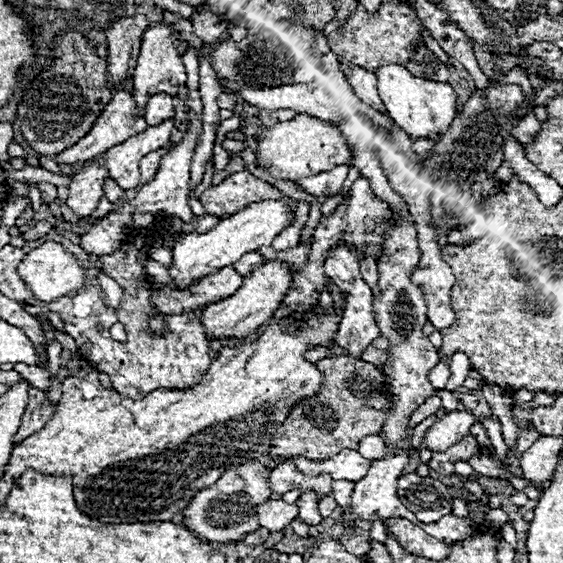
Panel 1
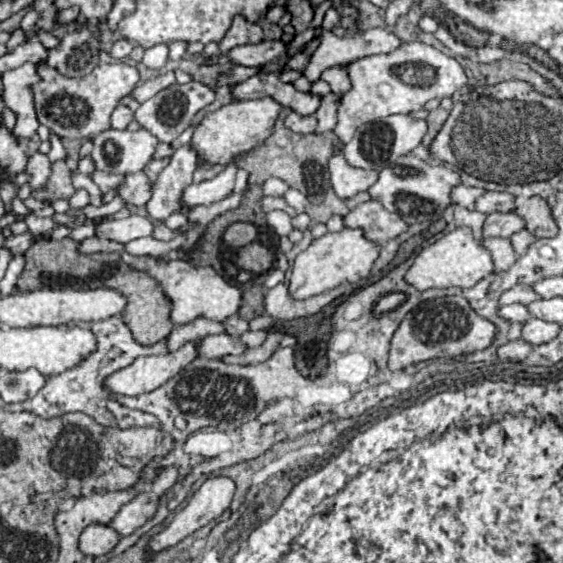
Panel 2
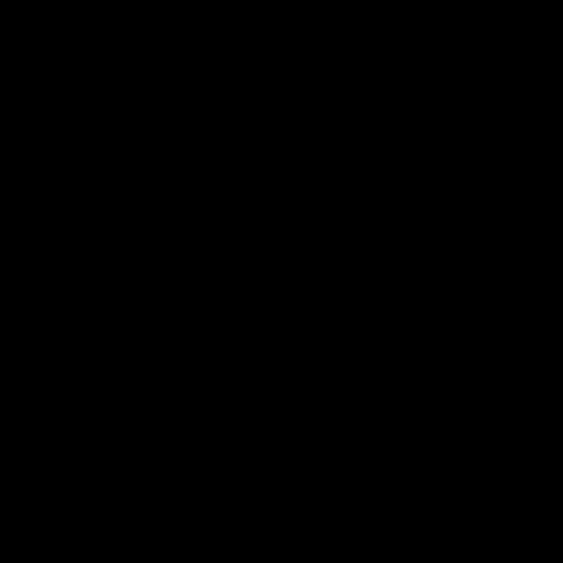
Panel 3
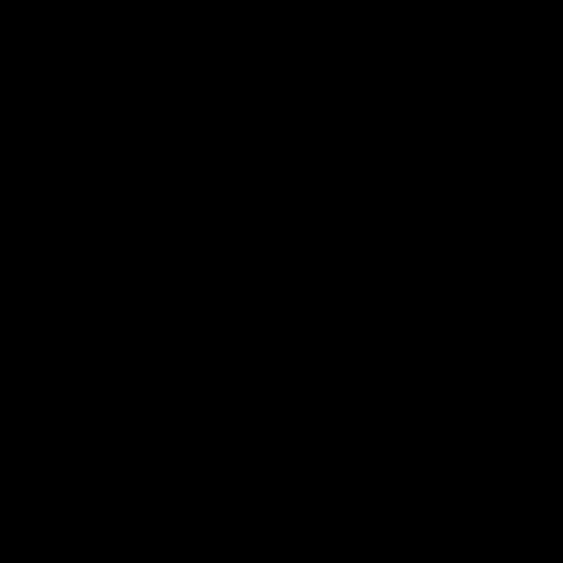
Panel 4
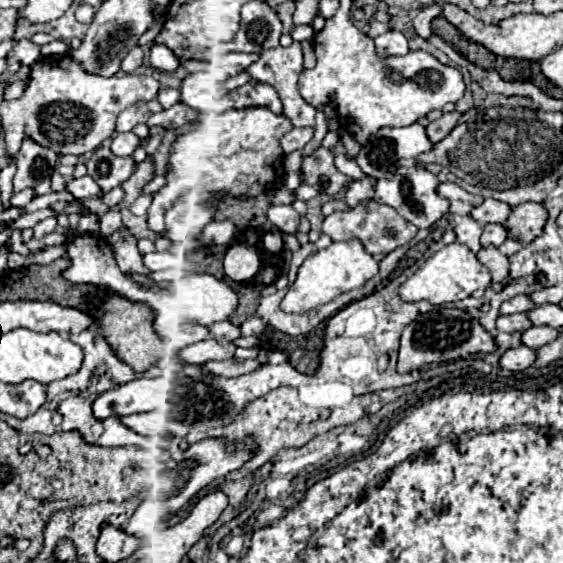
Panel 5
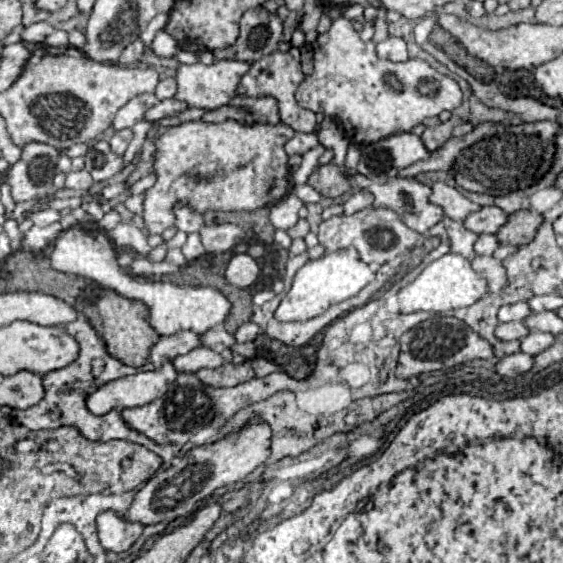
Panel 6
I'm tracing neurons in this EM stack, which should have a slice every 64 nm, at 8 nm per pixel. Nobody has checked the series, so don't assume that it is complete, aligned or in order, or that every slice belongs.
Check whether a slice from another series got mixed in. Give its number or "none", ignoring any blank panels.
1

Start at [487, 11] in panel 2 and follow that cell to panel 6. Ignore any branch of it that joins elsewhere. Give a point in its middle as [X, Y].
[523, 47]

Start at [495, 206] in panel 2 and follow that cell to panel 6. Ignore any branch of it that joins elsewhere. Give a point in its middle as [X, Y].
[487, 222]

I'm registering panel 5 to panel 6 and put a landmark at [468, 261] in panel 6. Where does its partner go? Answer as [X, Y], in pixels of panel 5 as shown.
[468, 254]

